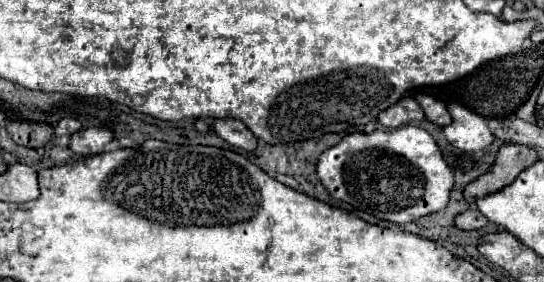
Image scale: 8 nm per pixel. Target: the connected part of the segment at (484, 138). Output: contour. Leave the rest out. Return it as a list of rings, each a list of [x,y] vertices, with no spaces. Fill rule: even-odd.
[[[449,103],[447,108],[452,114],[452,124],[444,126],[444,136],[452,146],[464,152],[474,152],[484,150],[494,142],[494,134],[488,130],[482,116],[457,103]]]

